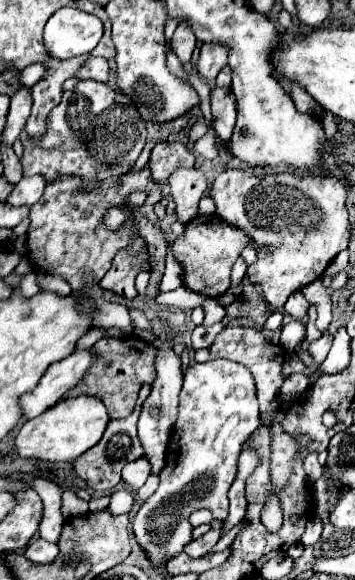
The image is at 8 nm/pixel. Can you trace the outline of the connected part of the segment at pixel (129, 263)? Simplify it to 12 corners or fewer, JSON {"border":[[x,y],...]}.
{"border":[[120,250],[100,288],[136,298],[134,278],[150,270],[148,254]]}

